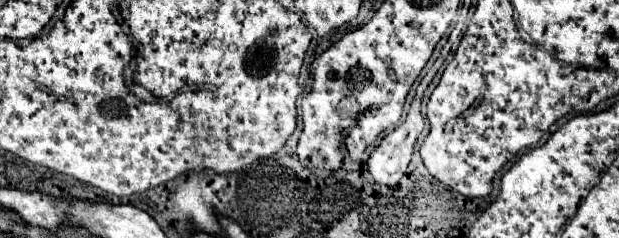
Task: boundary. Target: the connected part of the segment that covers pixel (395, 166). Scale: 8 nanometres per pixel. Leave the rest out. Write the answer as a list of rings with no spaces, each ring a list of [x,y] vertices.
[[[442,49],[439,58],[435,61],[432,68],[429,69],[427,74],[421,80],[411,104],[411,110],[409,110],[407,118],[403,120],[403,124],[401,124],[401,126],[397,126],[393,132],[389,132],[389,134],[387,134],[387,136],[381,140],[381,144],[379,144],[379,146],[373,150],[373,154],[369,156],[367,166],[369,166],[369,174],[373,176],[373,180],[375,180],[375,182],[379,182],[379,184],[385,184],[385,186],[393,188],[393,186],[397,186],[397,182],[399,182],[399,180],[401,180],[401,176],[405,174],[405,170],[407,170],[407,166],[409,166],[409,162],[411,162],[413,146],[415,146],[415,142],[417,142],[417,138],[419,138],[419,134],[423,132],[424,128],[424,118],[421,115],[421,102],[424,92],[435,77],[438,70],[441,68],[449,52],[449,50],[447,51]]]

